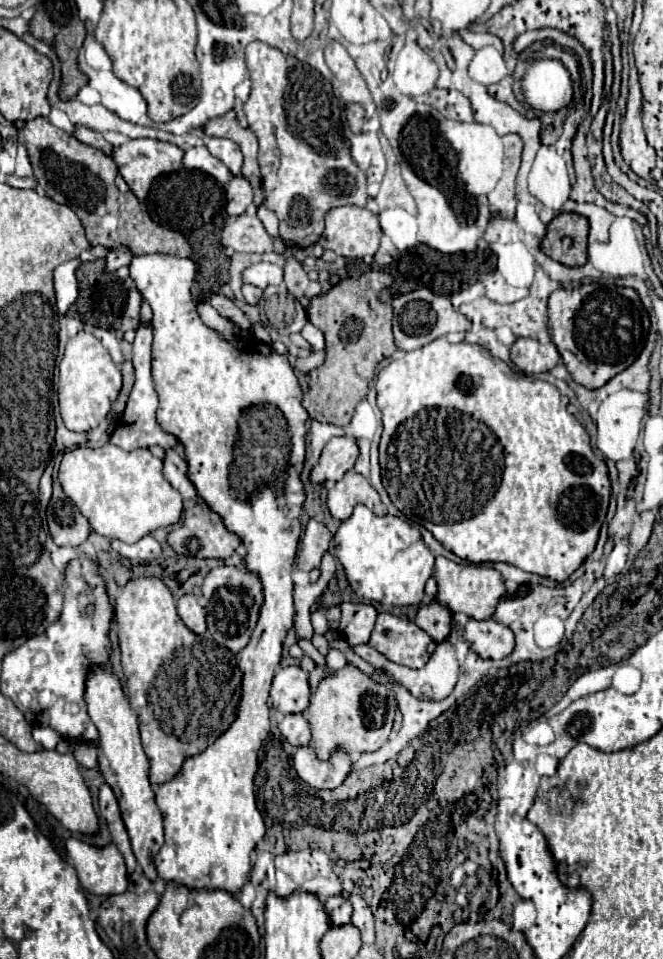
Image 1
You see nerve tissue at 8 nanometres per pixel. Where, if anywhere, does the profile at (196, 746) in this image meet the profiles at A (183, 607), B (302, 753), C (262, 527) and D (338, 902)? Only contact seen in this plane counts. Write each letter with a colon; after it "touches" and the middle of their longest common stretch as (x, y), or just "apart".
A: touches (184, 622)
B: apart
C: touches (223, 732)
D: apart

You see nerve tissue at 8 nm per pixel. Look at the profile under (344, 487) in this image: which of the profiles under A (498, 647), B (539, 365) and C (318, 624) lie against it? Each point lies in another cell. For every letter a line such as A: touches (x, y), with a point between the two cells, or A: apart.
A: apart
B: apart
C: apart

